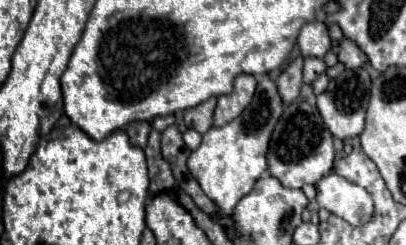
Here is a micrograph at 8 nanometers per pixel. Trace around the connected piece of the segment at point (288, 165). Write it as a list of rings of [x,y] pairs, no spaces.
[[[306,102],[288,104],[270,138],[268,146],[270,176],[280,180],[284,188],[302,188],[304,184],[316,184],[322,176],[326,176],[332,170],[332,164],[334,164],[332,134],[322,124],[316,108]]]

